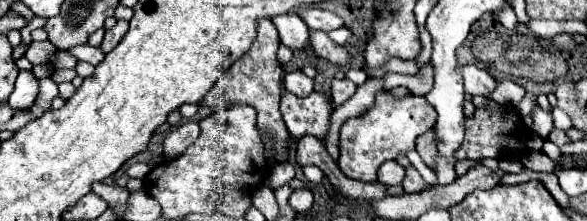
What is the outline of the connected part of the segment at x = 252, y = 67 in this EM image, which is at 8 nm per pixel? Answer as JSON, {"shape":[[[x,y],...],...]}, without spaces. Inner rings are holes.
{"shape":[[[270,19],[258,21],[258,37],[252,43],[250,51],[244,53],[238,61],[234,61],[234,65],[230,65],[230,69],[226,69],[220,75],[220,79],[214,83],[214,87],[206,93],[206,97],[200,103],[210,109],[226,109],[224,105],[236,105],[236,103],[252,105],[258,111],[258,127],[262,131],[268,131],[274,135],[276,161],[284,161],[286,159],[284,141],[288,139],[290,133],[288,133],[284,119],[280,115],[280,109],[278,109],[278,103],[282,97],[282,75],[284,75],[284,69],[276,61],[278,45],[280,45],[280,39],[278,39],[278,31],[276,31],[274,23]]]}

